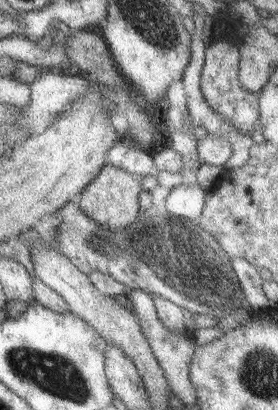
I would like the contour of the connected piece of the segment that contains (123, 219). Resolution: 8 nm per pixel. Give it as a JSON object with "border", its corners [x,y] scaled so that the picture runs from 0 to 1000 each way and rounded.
{"border":[[[381,402],[356,427],[291,468],[284,510],[353,546],[428,566],[511,524],[500,520],[500,471],[518,459],[507,434],[414,402]]]}

